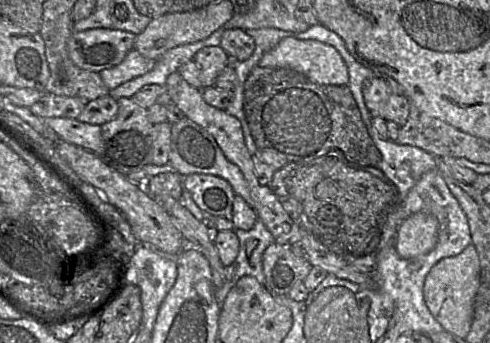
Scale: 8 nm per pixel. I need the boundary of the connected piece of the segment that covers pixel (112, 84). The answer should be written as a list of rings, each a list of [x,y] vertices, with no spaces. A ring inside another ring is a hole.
[[[130,50],[121,63],[99,72],[108,90],[115,89],[121,84],[144,75],[155,65],[156,60],[143,57],[138,51]]]

